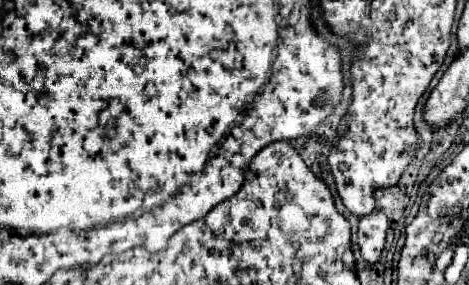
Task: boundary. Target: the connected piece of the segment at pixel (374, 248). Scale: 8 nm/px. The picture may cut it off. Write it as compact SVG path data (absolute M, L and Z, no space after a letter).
M372 212L360 218L358 246L360 246L362 256L370 264L374 264L380 258L380 252L386 242L386 230L388 230L388 220L384 212Z

